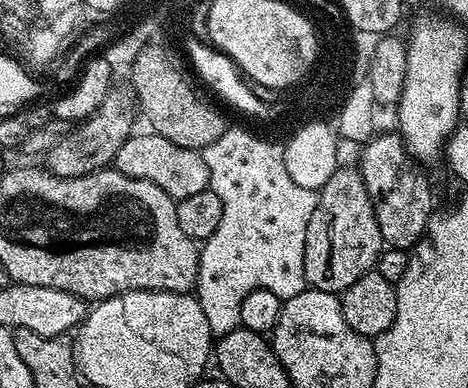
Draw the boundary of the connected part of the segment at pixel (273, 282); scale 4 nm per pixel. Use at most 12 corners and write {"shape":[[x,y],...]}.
{"shape":[[248,134],[208,149],[222,223],[194,295],[213,335],[242,299],[306,287],[317,190]]}

